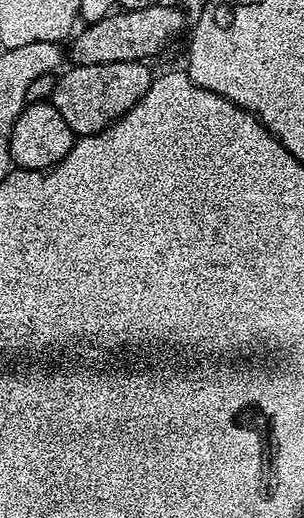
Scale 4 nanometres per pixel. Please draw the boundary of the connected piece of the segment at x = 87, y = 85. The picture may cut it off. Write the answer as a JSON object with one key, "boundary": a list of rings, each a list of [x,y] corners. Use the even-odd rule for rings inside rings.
{"boundary":[[[145,62],[73,66],[57,78],[51,99],[53,107],[67,120],[67,128],[71,128],[74,135],[99,132],[122,118],[149,91],[154,75],[149,74],[147,67]]]}

